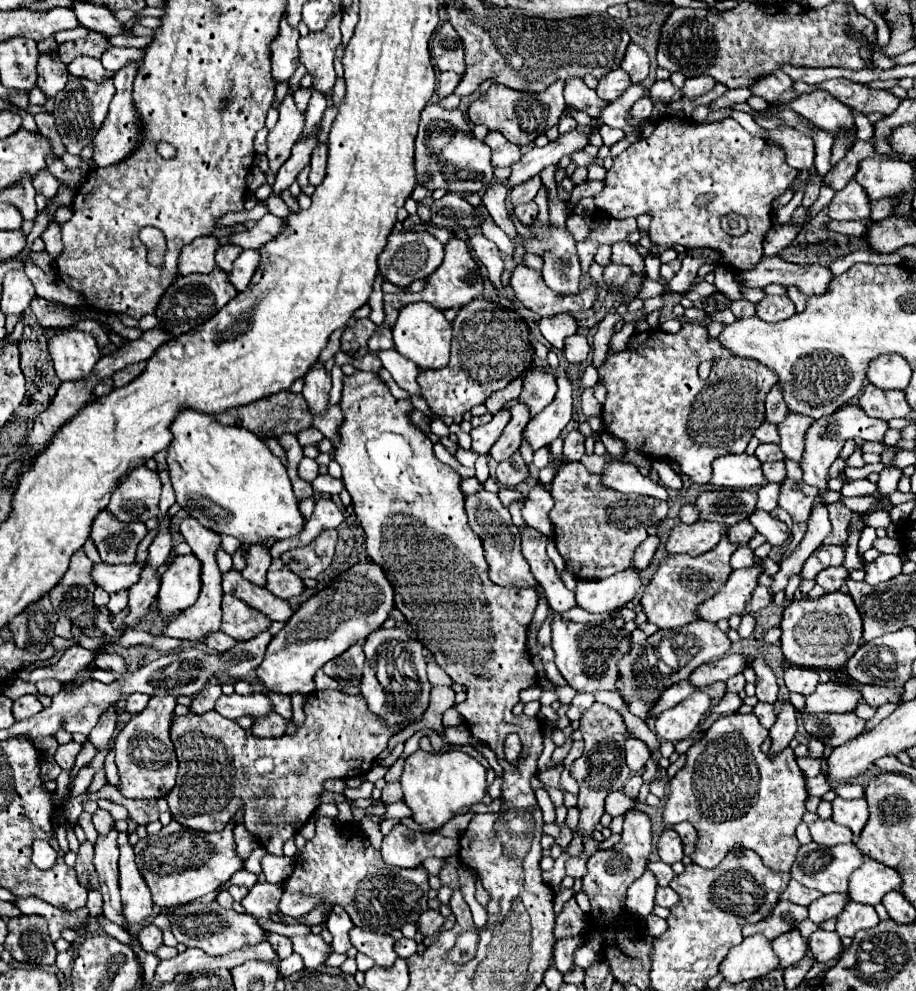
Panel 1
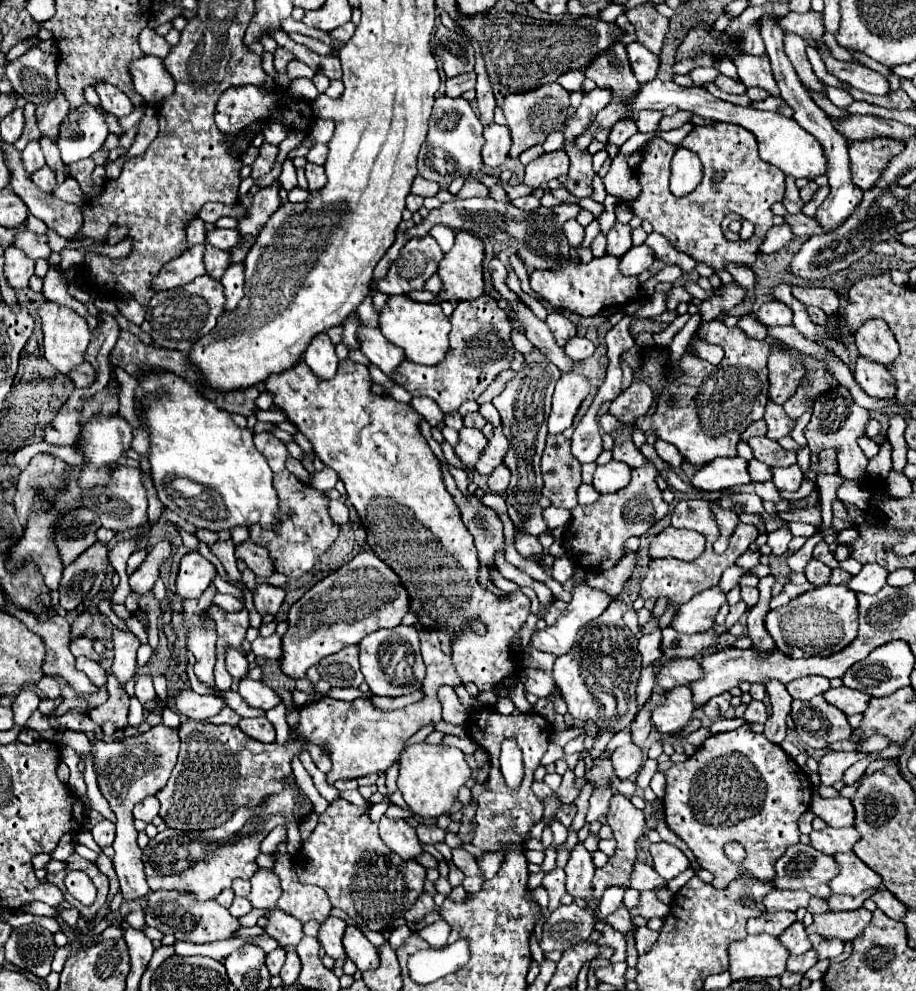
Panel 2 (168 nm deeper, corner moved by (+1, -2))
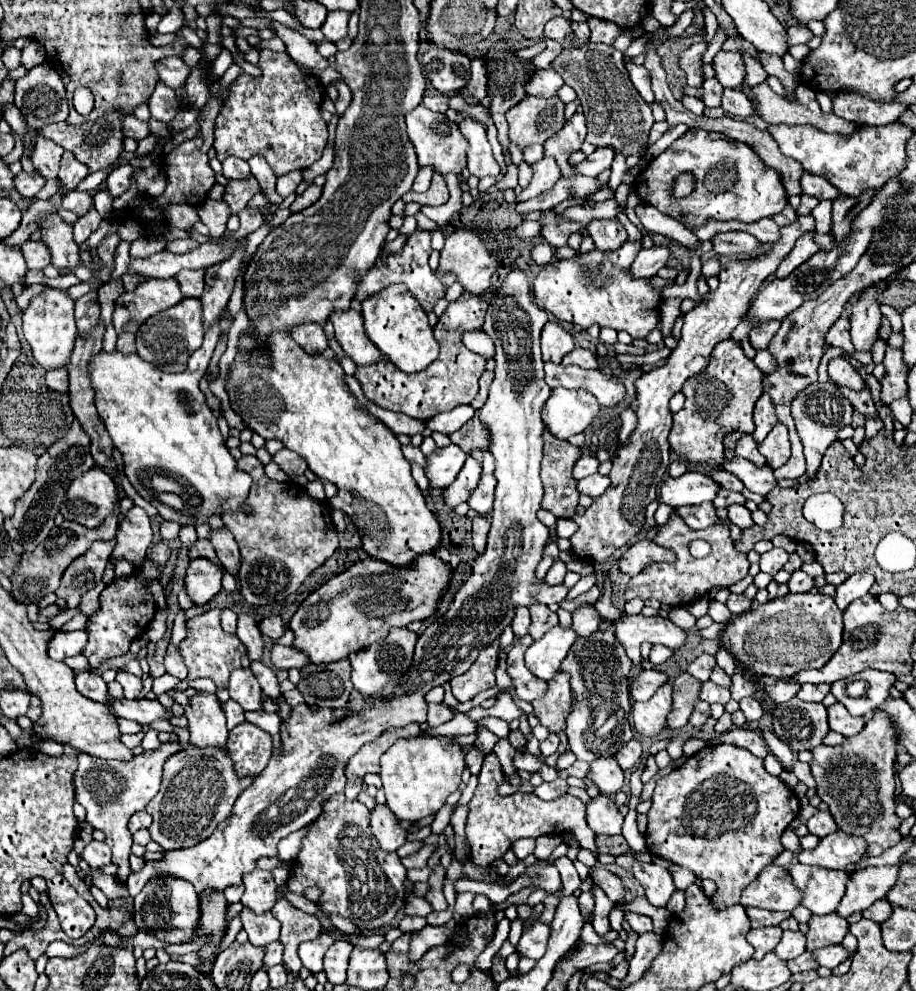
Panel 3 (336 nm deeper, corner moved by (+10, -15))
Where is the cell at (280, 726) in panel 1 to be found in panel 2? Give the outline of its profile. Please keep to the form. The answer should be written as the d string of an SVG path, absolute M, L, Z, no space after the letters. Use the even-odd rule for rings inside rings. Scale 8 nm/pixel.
M259 716L259 718L243 718L239 722L239 728L247 736L251 736L251 738L255 738L259 742L275 742L275 728L273 728L273 724L265 716Z

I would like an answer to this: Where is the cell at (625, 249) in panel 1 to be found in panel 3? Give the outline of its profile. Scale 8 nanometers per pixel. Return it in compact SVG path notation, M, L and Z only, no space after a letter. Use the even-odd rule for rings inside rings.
M594 219L586 225L590 237L600 251L616 251L626 241L626 229L618 219Z

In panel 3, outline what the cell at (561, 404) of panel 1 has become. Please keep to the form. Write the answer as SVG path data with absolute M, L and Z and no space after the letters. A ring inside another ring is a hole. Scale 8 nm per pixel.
M554 389L544 403L542 421L558 439L568 439L584 431L596 417L600 405L584 389Z

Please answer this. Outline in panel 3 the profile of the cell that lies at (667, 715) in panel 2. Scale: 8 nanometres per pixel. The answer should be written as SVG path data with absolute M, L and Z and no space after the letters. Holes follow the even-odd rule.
M664 683L654 697L644 703L632 703L632 721L634 729L644 737L654 737L666 727L666 715L670 713L672 699L672 683Z

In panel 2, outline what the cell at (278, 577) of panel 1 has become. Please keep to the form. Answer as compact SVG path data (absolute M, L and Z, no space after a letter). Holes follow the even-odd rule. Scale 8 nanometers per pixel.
M247 540L245 544L237 546L235 554L237 558L243 558L247 562L247 566L257 574L257 578L269 578L275 574L275 564L271 562L271 556L263 546L257 546Z

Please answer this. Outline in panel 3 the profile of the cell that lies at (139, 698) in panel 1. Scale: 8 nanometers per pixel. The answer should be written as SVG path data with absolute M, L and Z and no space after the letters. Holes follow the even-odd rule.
M118 671L116 675L116 681L124 687L124 697L128 699L136 699L140 689L142 689L142 679L132 675L132 673L126 673L126 671Z

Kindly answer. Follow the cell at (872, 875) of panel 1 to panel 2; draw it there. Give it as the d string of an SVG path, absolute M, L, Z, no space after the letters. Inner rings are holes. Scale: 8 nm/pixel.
M853 852L849 854L835 854L837 862L841 864L839 874L831 880L833 894L849 894L857 896L867 890L881 890L883 880L877 872L873 872L865 862L861 862Z

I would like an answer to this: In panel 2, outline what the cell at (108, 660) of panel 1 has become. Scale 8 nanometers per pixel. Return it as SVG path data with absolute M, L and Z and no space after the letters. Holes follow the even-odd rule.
M85 636L77 638L71 644L71 652L73 652L73 656L87 656L87 658L91 658L95 662L101 662L101 656L93 650L93 640L91 638L85 638Z

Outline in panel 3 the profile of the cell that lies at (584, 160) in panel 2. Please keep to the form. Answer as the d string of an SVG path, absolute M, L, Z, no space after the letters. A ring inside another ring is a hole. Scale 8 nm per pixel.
M574 113L570 121L566 121L566 125L544 143L544 155L554 157L558 161L562 169L562 177L576 175L576 171L572 171L572 165L568 163L568 157L582 147L584 137L586 137L584 115Z

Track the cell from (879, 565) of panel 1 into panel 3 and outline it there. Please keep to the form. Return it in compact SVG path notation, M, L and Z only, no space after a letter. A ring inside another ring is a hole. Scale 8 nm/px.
M854 573L854 575L850 575L842 585L836 587L836 595L834 595L836 605L844 611L854 599L864 597L870 591L872 583L874 583L874 575L870 575L870 573Z

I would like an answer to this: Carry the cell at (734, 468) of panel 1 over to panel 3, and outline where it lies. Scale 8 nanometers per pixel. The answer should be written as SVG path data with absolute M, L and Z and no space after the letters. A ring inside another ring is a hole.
M690 471L684 473L678 479L666 477L662 487L660 487L660 495L658 501L670 507L682 507L682 505L696 505L702 501L712 501L718 493L718 483L710 481L710 477Z

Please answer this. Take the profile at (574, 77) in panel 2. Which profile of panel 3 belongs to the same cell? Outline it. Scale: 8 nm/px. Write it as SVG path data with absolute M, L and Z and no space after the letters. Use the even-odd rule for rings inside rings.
M532 69L530 81L526 83L526 93L528 95L538 95L538 97L550 97L554 95L560 87L564 85L562 77L554 69Z

